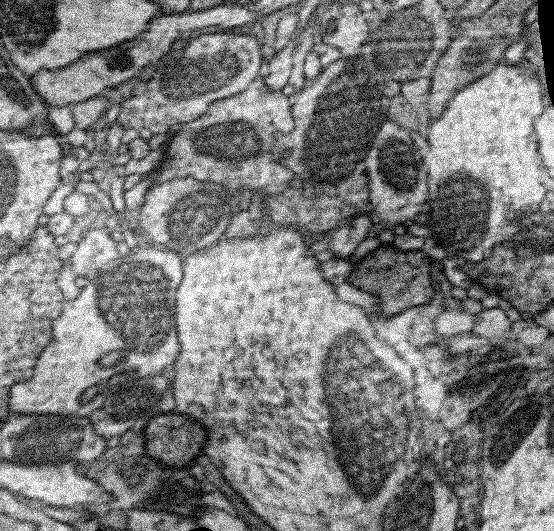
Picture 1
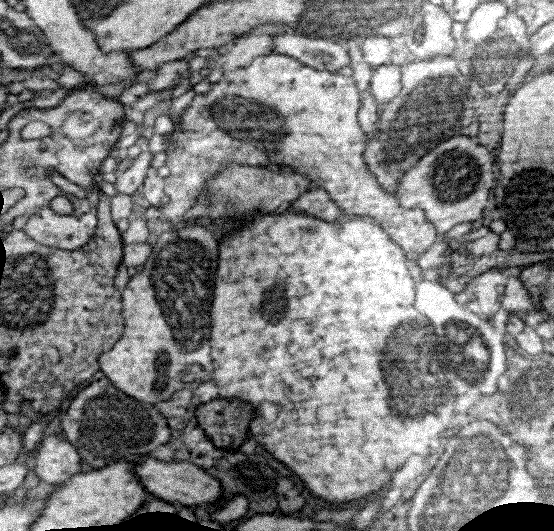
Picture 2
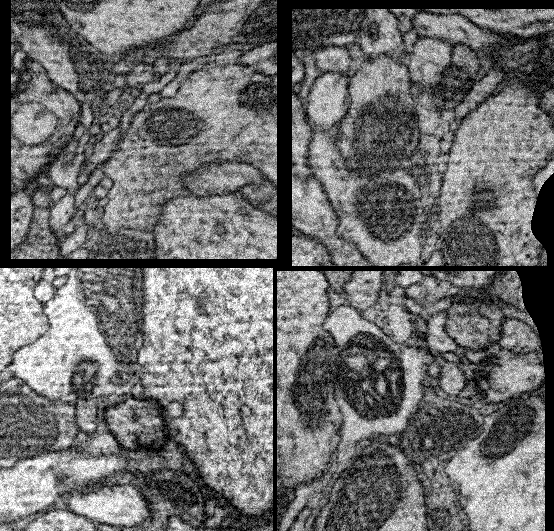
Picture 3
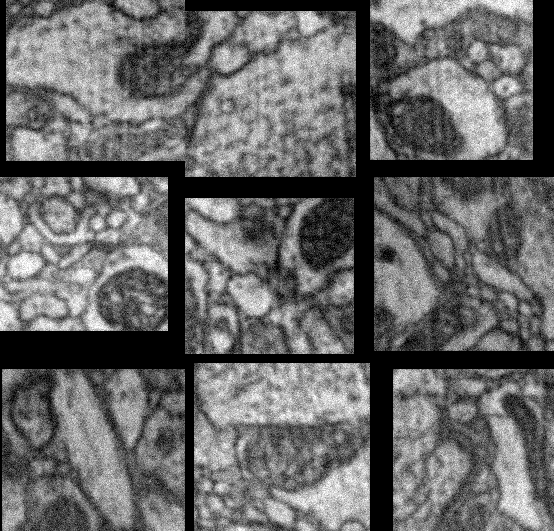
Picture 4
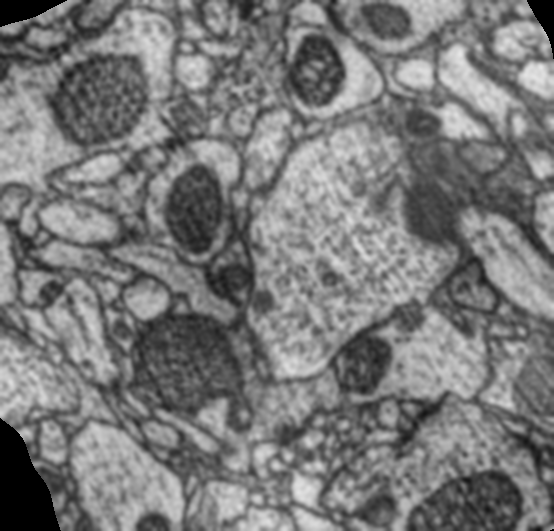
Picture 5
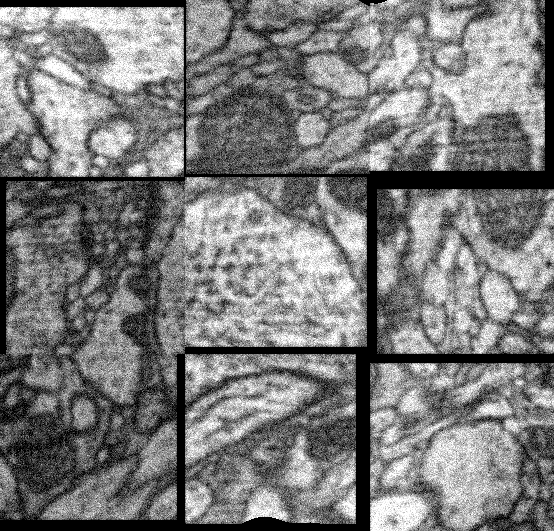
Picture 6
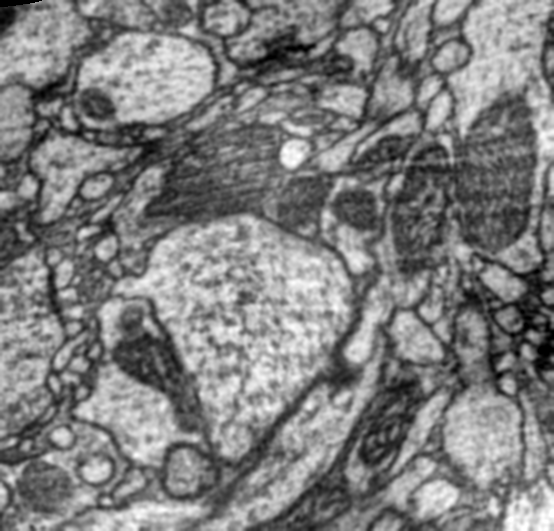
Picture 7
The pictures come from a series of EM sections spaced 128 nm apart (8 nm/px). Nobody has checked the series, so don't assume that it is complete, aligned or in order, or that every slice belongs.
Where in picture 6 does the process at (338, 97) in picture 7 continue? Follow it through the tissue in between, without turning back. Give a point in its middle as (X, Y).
(329, 71)

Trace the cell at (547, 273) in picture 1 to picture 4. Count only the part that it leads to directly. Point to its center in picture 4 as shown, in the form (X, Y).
(62, 218)

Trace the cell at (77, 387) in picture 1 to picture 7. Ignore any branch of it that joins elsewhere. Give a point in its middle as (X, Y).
(137, 392)

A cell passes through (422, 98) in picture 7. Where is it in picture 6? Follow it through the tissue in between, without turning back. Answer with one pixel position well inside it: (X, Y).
(421, 79)

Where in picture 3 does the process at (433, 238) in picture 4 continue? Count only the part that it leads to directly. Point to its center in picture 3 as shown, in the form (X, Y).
(142, 74)

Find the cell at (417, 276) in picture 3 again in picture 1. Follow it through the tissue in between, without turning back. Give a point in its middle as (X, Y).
(407, 243)

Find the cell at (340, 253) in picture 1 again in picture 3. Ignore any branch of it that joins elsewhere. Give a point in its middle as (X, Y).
(220, 114)

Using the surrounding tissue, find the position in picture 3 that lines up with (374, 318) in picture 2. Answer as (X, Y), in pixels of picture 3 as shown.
(285, 340)

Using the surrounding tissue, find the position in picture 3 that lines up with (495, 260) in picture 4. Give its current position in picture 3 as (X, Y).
(139, 121)

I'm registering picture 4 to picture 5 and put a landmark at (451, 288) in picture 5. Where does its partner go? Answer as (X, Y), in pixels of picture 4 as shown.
(8, 406)

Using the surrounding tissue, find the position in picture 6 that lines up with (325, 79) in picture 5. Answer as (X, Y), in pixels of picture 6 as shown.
(424, 406)

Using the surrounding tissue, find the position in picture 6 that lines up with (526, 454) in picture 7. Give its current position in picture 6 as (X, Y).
(522, 469)

